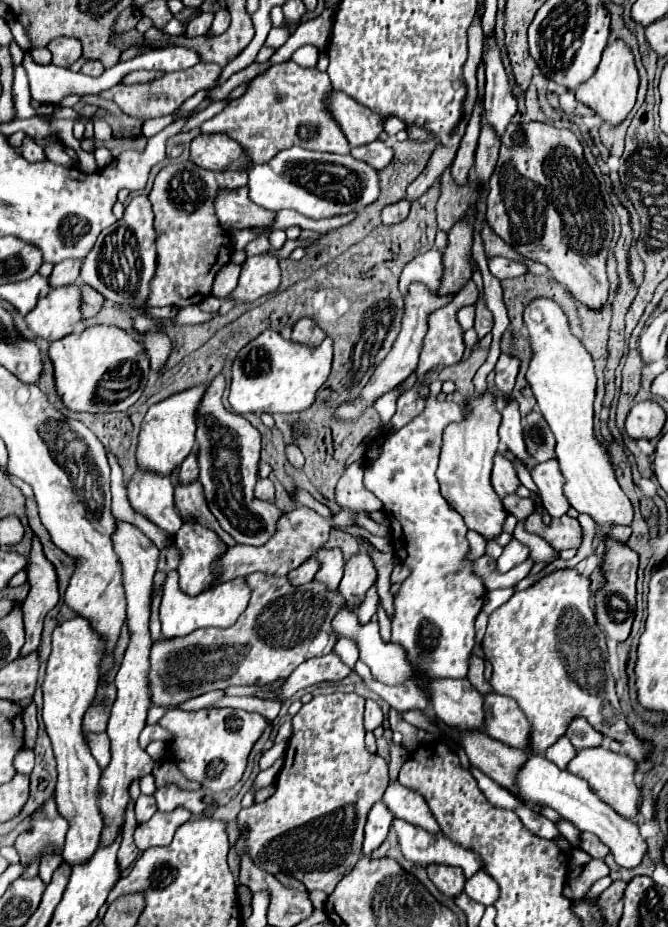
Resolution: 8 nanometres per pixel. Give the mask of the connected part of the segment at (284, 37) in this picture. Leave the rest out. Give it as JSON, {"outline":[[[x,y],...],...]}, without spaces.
{"outline":[[[272,29],[270,33],[268,33],[268,39],[266,39],[266,45],[272,45],[272,47],[282,47],[286,41],[288,41],[288,37],[290,37],[290,33],[288,33],[288,29]]]}

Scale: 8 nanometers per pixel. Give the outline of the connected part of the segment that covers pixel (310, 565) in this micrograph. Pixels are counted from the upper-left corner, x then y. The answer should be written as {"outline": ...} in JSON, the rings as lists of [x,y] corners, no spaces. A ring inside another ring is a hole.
{"outline":[[[312,559],[312,561],[306,561],[304,565],[300,565],[298,569],[294,569],[292,573],[288,573],[288,579],[292,585],[304,585],[304,583],[314,579],[318,569],[320,569],[320,561]]]}

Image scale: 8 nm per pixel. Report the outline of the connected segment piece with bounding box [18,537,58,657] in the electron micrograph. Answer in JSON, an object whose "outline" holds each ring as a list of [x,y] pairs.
{"outline":[[[36,537],[32,543],[30,567],[26,567],[26,571],[28,571],[28,581],[30,581],[30,593],[22,605],[26,643],[20,649],[18,657],[26,657],[38,649],[44,615],[58,603],[56,575],[54,575],[52,563],[44,557],[40,549],[40,541],[36,541]]]}

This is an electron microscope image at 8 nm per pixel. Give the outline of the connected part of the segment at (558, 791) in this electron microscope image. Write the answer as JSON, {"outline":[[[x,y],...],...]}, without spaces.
{"outline":[[[532,755],[526,765],[518,773],[518,789],[520,795],[528,801],[536,801],[556,809],[564,819],[572,821],[580,831],[590,831],[600,837],[600,841],[614,853],[614,859],[624,869],[634,869],[642,863],[642,857],[648,853],[648,845],[642,839],[638,825],[622,815],[618,815],[610,805],[606,805],[584,779],[560,771],[552,761],[544,759],[544,755]]]}

